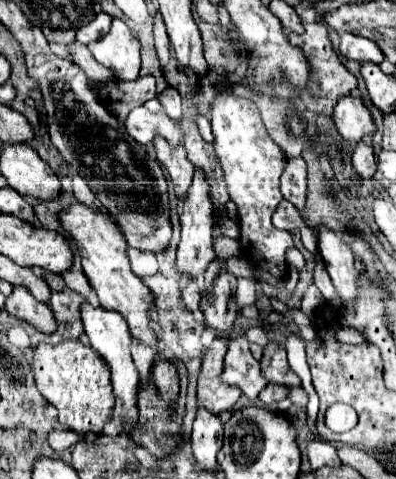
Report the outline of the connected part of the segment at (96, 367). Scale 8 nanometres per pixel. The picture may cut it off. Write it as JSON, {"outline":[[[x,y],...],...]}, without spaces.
{"outline":[[[62,341],[58,345],[40,343],[32,355],[32,371],[38,391],[58,409],[58,421],[62,425],[78,433],[102,433],[114,407],[114,393],[110,367],[92,347],[86,347],[82,341]]]}

